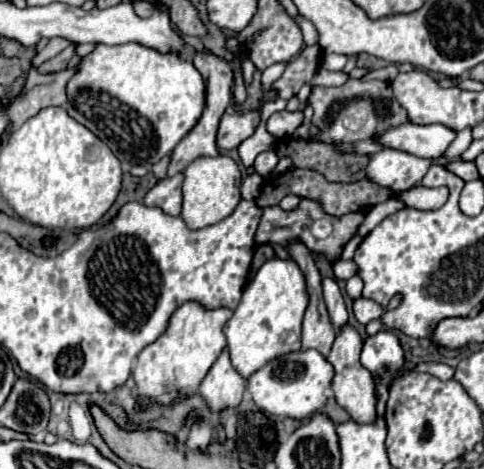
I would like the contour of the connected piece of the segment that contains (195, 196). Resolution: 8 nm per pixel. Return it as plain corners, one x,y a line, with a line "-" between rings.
200,156
184,170
184,204
182,204
182,218
194,230
212,226
226,216
230,216
240,202
240,182
242,172
238,164
230,156

